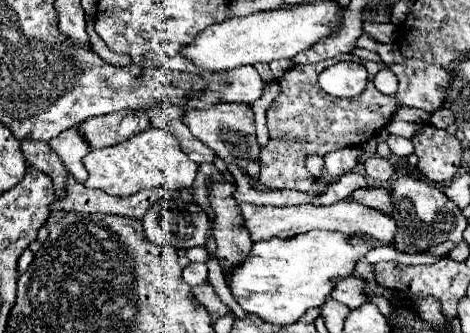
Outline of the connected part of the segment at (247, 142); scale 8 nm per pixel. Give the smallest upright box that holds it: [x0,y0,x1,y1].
[184,102,258,164]

